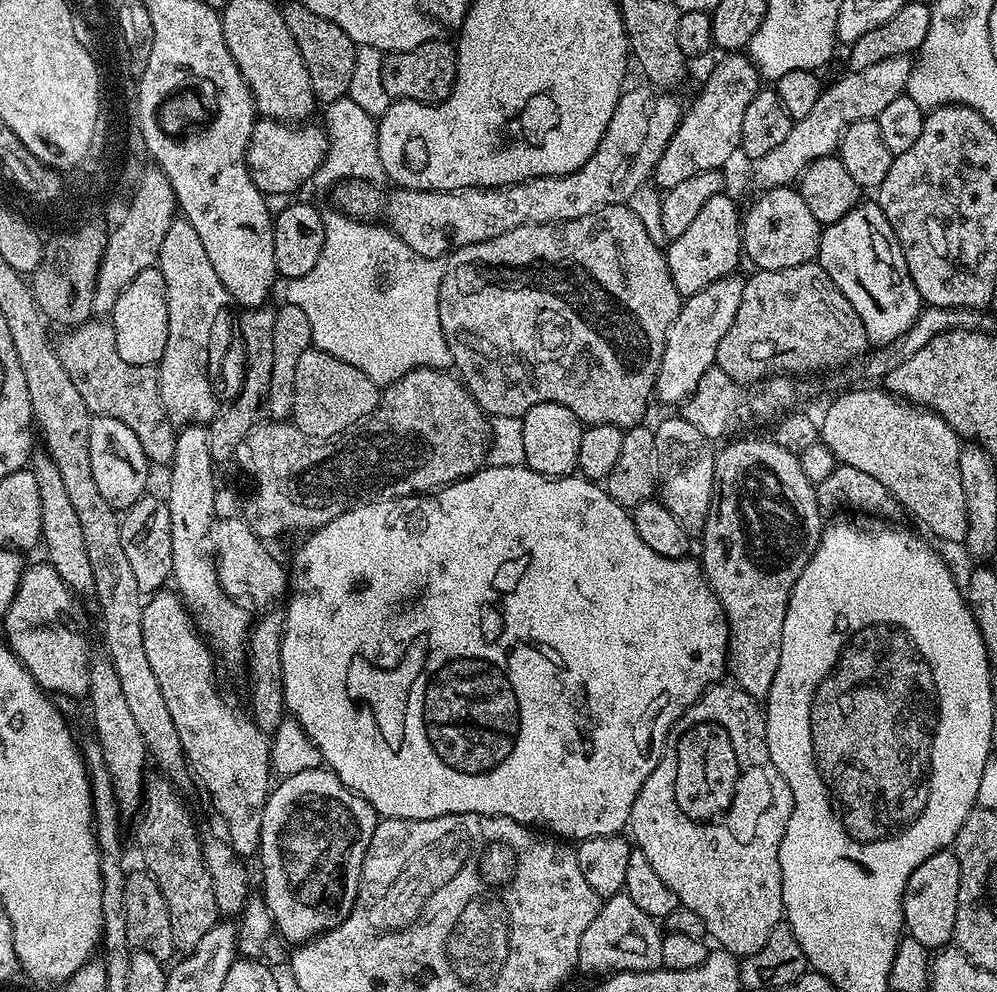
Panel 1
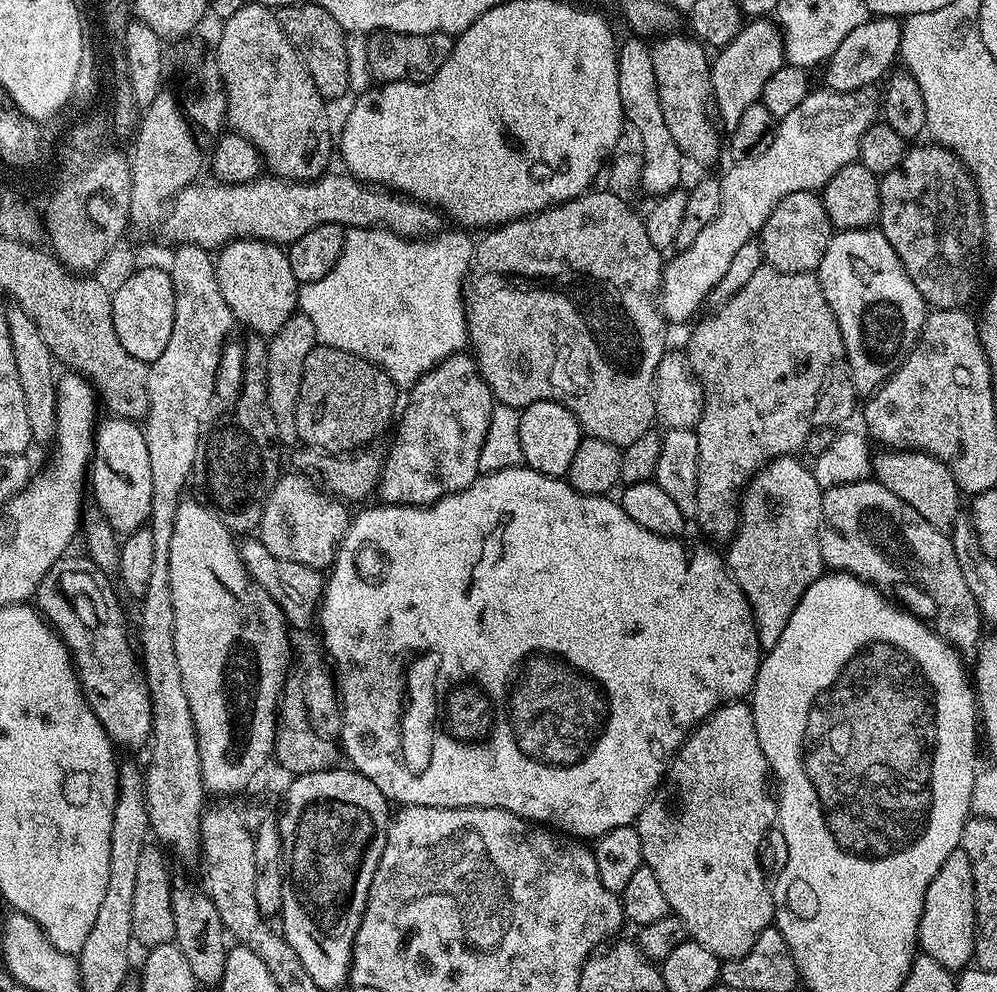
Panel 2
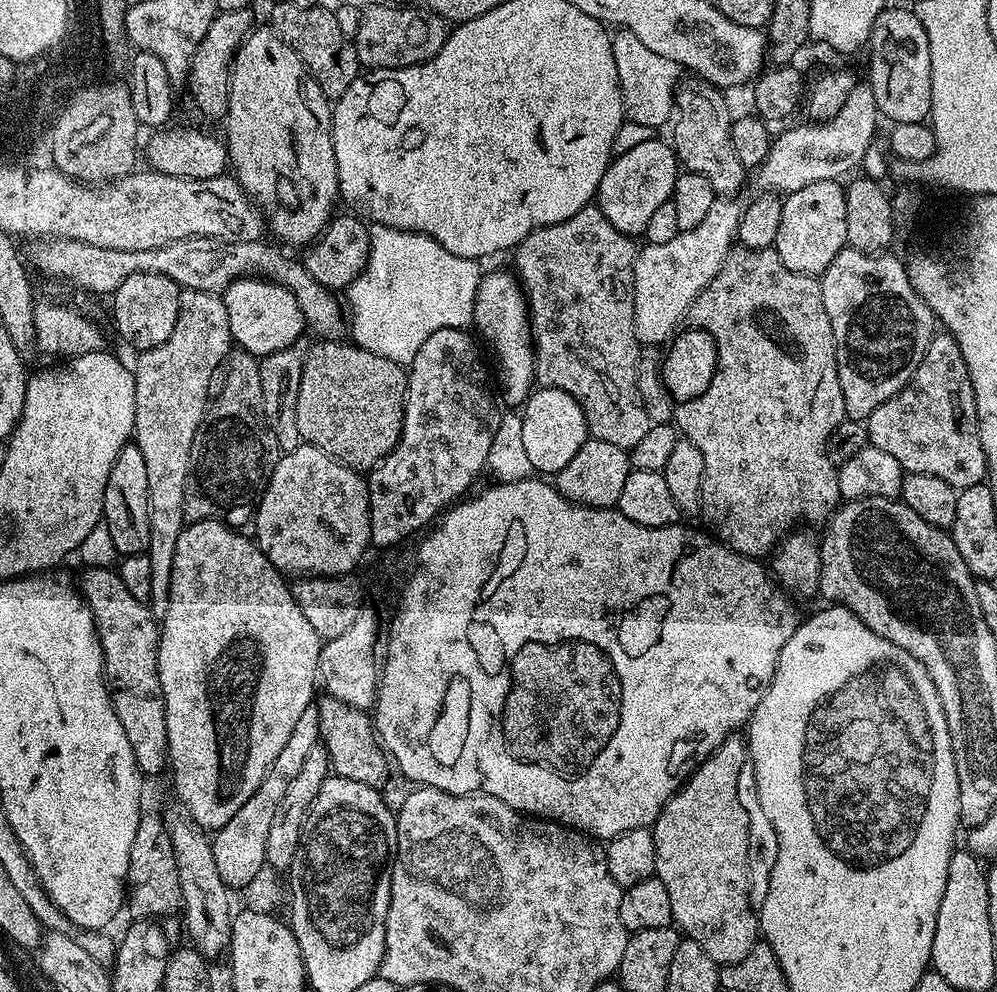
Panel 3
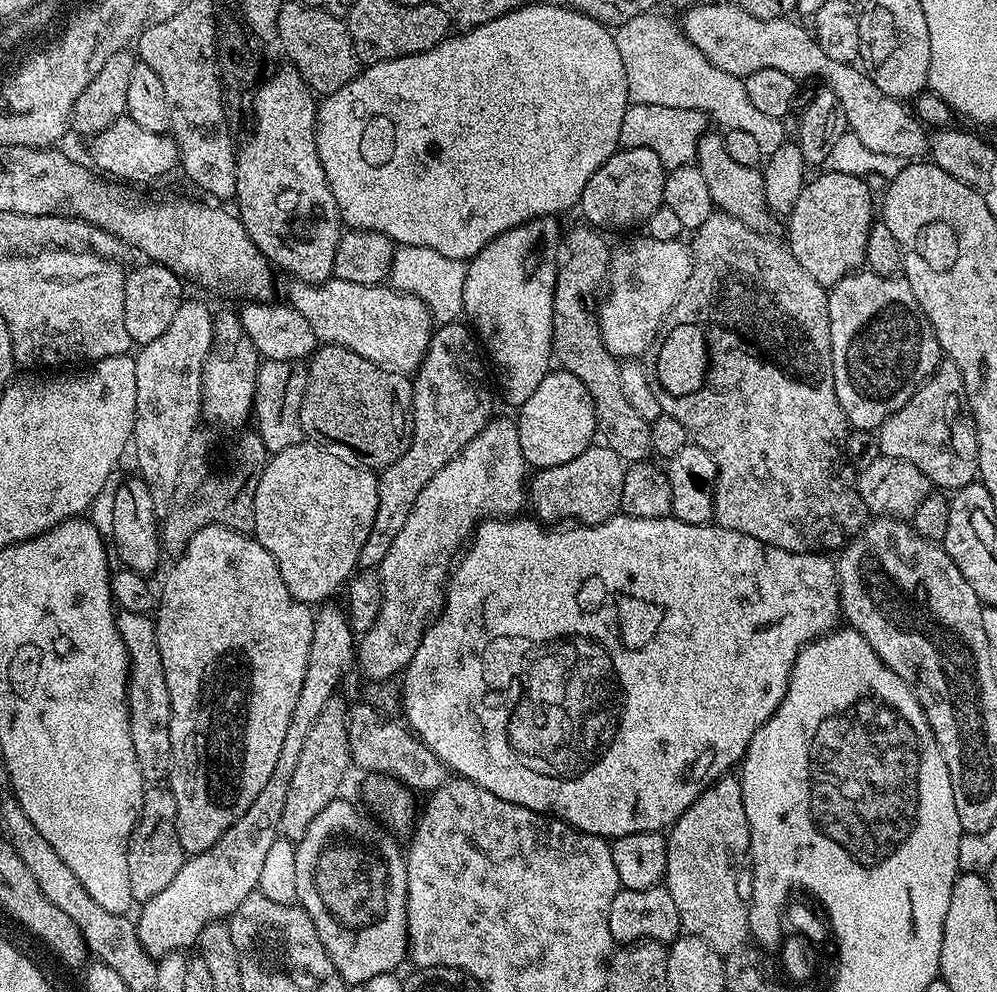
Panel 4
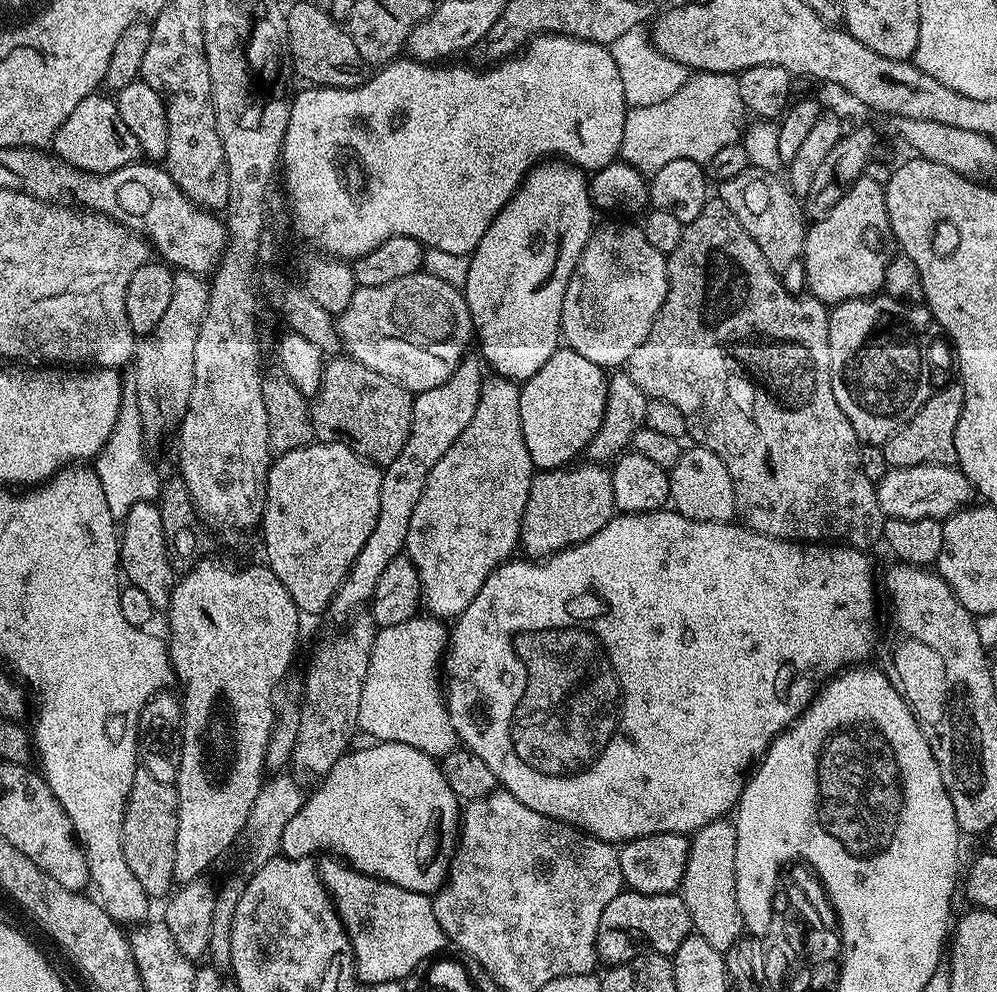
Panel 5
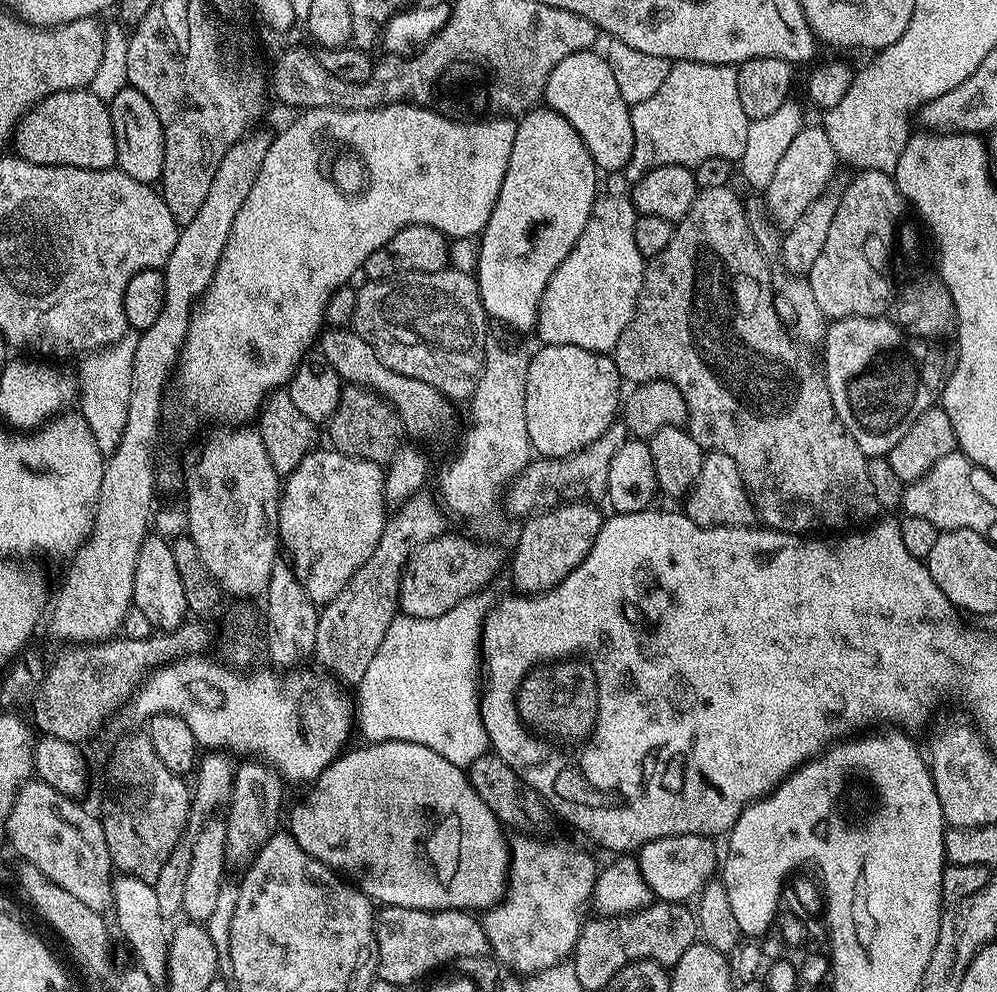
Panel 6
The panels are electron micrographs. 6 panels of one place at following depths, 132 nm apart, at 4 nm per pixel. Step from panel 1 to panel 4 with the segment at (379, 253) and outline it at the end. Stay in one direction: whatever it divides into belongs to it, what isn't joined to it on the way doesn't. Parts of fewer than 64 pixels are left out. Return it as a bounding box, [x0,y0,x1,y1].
[391,246,468,322]

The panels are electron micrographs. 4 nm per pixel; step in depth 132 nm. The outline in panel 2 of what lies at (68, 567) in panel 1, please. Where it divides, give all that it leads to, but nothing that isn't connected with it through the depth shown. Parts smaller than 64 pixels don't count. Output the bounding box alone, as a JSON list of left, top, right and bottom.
[6,306,58,445]

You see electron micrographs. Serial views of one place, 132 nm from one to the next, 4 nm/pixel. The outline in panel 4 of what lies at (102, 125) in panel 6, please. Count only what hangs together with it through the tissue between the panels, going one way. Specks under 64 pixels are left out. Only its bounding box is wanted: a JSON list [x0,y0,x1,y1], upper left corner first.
[90,114,180,185]

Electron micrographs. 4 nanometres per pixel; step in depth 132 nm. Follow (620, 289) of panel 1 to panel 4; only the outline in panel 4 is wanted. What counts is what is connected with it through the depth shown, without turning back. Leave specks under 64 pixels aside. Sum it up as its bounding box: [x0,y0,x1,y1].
[552,226,653,462]

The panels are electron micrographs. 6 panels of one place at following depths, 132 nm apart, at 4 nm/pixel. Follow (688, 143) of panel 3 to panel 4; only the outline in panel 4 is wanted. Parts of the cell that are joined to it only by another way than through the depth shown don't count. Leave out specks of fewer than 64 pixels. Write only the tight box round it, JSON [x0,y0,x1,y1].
[694,130,774,234]

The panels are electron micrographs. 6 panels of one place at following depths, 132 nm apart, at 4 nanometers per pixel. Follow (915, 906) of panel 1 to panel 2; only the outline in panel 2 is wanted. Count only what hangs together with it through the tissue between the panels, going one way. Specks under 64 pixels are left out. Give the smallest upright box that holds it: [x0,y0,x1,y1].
[918,847,976,970]

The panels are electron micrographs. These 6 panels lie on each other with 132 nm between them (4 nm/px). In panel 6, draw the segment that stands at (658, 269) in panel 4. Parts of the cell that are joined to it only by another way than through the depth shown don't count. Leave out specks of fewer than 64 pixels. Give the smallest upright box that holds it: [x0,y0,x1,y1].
[534,195,646,354]

